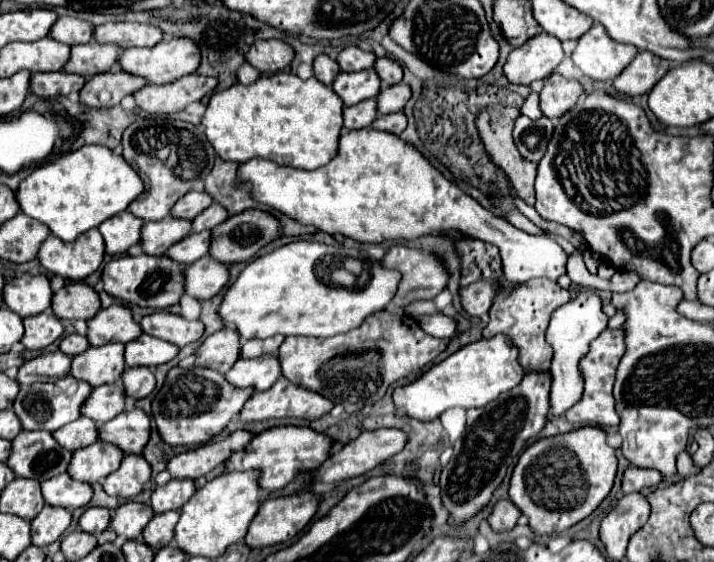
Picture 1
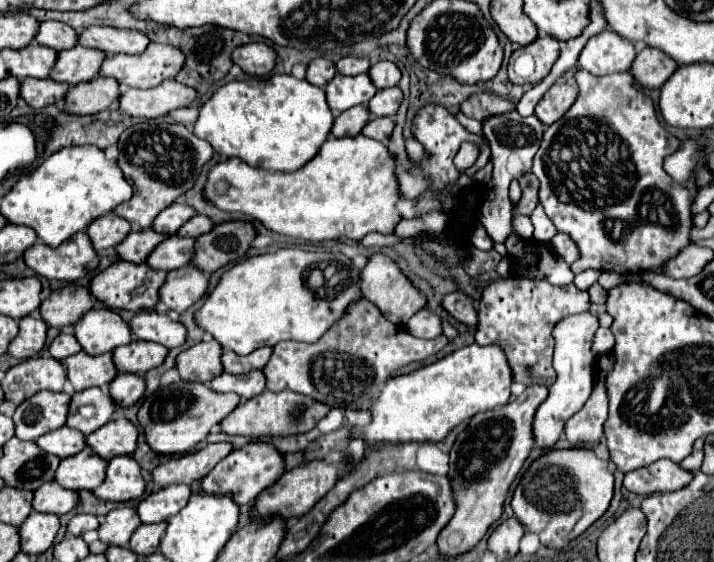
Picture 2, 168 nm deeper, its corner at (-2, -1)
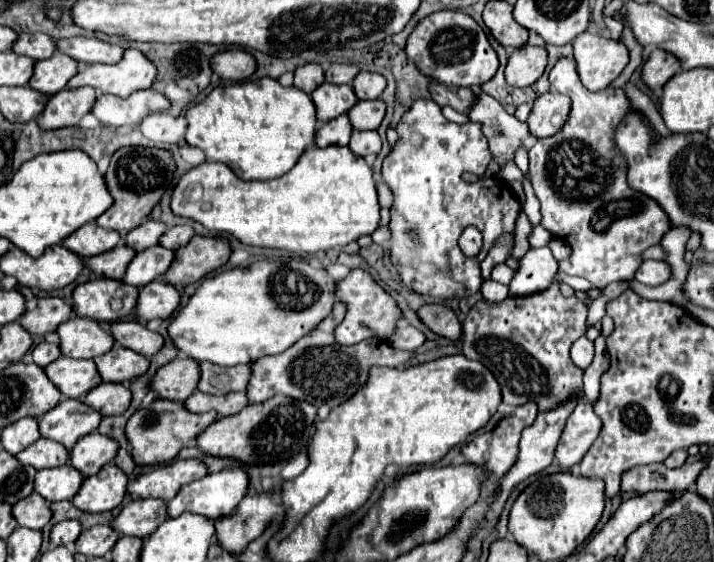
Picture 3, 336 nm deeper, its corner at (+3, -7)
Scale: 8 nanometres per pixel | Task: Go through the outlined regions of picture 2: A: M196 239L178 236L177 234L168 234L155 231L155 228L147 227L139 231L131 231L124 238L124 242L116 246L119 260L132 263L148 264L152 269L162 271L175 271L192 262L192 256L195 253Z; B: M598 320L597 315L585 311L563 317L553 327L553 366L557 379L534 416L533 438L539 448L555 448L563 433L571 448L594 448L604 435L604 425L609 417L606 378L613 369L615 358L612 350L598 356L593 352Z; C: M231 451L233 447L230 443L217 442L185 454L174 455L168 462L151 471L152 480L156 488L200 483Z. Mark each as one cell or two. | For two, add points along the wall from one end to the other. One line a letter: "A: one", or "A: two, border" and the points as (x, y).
A: two, border (173, 236), (165, 238), (151, 252), (146, 261)
B: two, border (595, 356), (593, 384), (590, 394), (583, 405), (565, 423), (564, 432)
C: one

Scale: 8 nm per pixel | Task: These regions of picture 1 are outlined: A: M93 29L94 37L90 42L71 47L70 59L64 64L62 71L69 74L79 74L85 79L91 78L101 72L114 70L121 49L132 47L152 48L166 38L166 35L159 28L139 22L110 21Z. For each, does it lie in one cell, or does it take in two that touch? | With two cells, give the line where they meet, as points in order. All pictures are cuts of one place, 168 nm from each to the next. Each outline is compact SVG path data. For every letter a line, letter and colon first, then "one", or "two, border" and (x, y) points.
A: two, border (93, 40), (100, 43), (109, 42), (121, 48)

